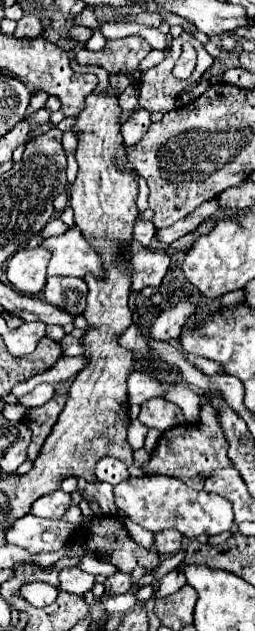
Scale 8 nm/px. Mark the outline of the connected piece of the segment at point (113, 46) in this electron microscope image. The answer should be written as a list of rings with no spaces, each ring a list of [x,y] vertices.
[[[127,37],[127,39],[107,41],[105,49],[97,51],[97,53],[83,51],[83,55],[79,55],[79,61],[89,63],[89,65],[99,65],[107,73],[133,73],[135,67],[139,65],[139,61],[149,51],[151,51],[151,47],[143,37],[137,37],[137,41],[133,37]]]

